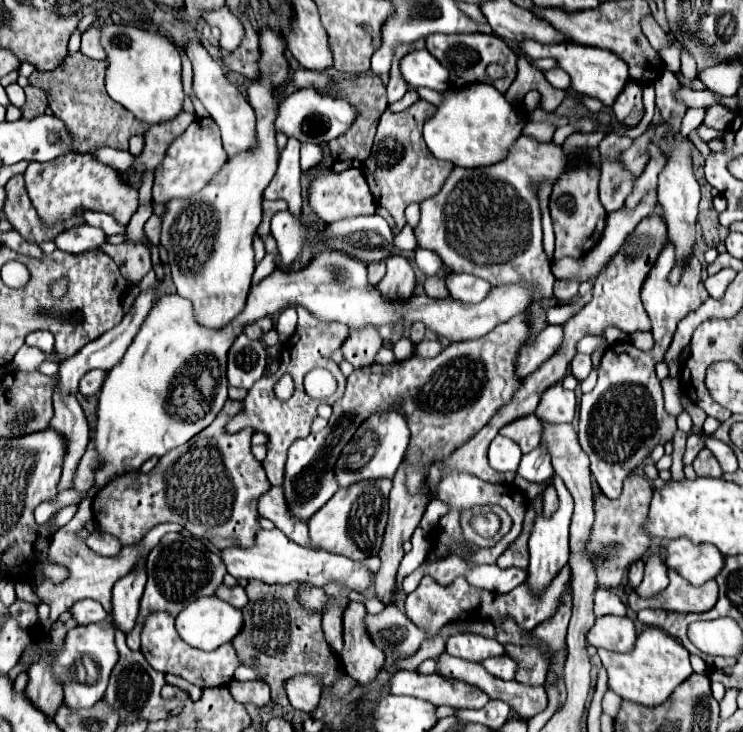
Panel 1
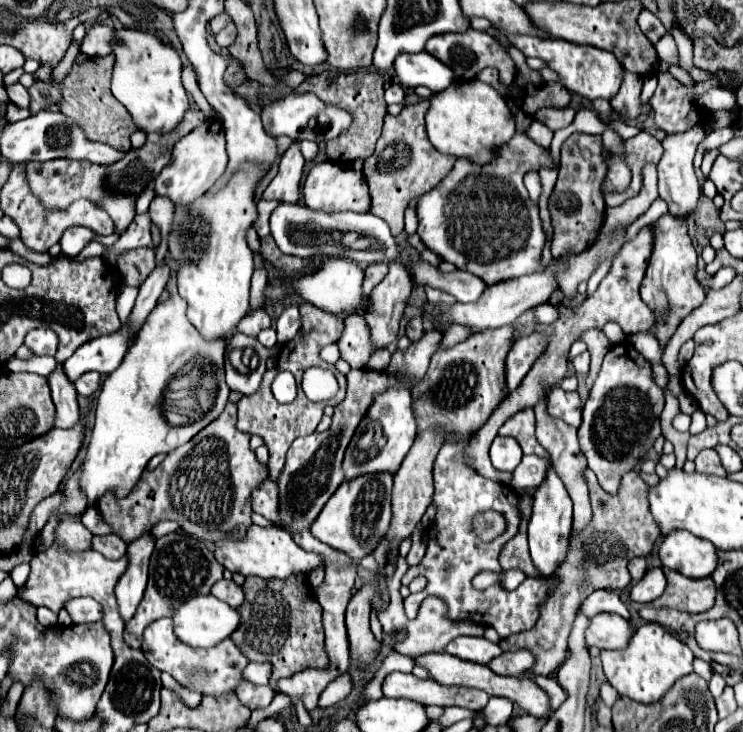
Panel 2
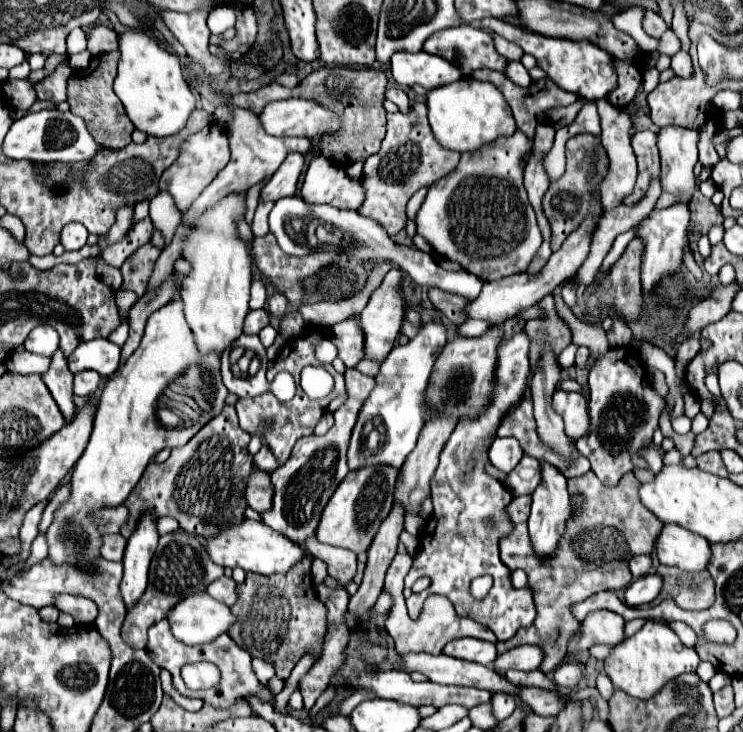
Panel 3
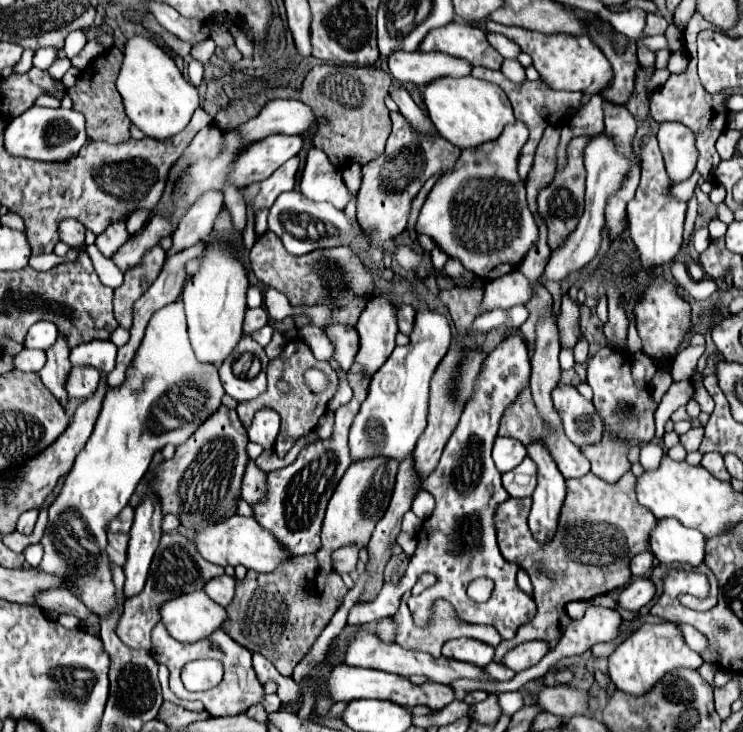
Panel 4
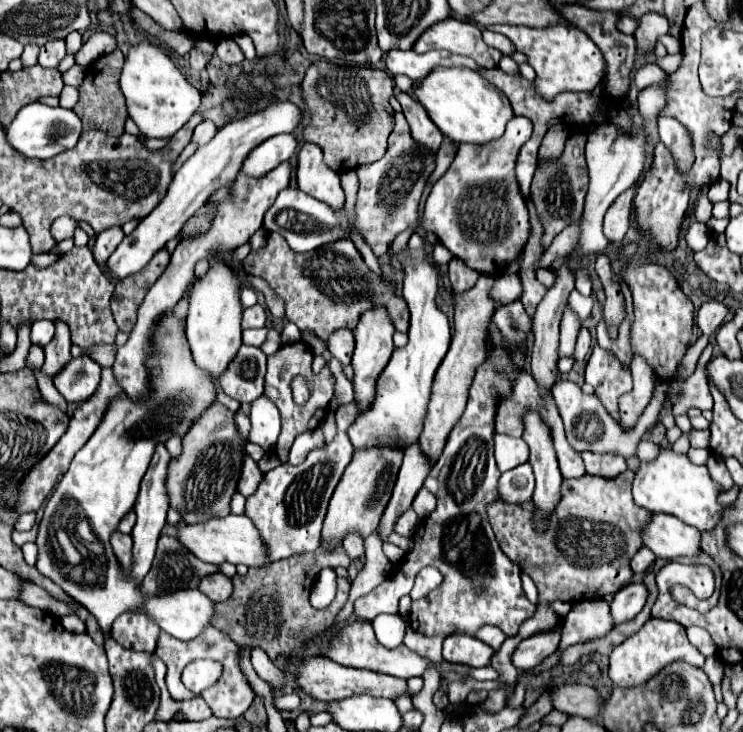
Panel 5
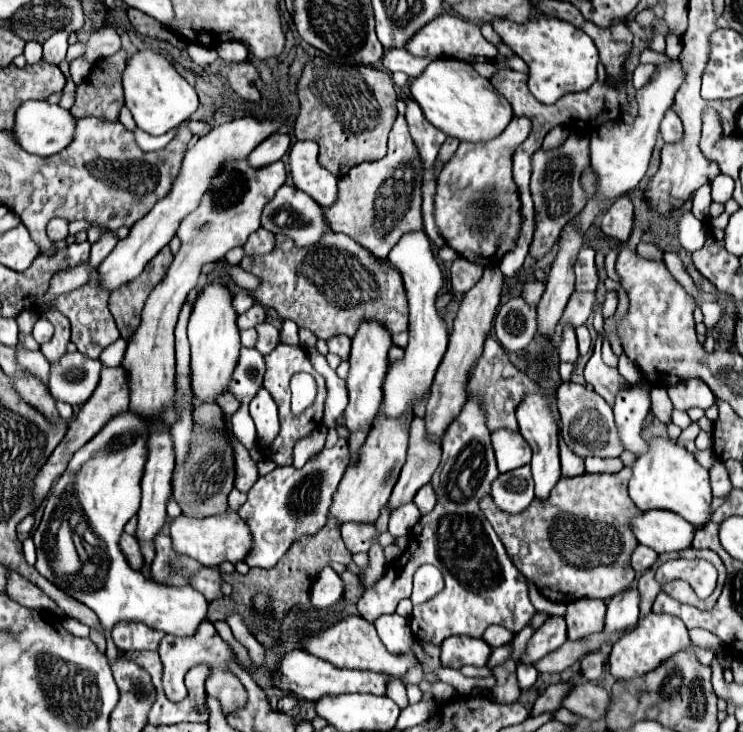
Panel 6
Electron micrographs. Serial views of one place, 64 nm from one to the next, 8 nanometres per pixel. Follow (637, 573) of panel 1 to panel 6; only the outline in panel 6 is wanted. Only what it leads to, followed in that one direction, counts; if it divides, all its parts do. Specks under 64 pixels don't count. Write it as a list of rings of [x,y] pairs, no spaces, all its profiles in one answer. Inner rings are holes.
[[[638,544],[636,550],[634,550],[634,554],[632,554],[632,568],[634,568],[636,572],[644,572],[644,570],[652,568],[652,564],[654,564],[656,560],[658,560],[658,554],[656,554],[652,548]]]

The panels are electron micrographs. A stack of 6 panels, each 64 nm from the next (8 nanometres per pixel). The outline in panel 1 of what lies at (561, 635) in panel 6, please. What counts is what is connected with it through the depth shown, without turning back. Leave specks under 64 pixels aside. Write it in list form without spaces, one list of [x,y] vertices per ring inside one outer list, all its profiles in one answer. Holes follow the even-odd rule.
[[[508,654],[504,656],[496,656],[496,658],[488,658],[482,662],[482,666],[492,674],[498,676],[502,680],[514,680],[514,674],[518,670],[518,662],[514,658],[510,658]]]

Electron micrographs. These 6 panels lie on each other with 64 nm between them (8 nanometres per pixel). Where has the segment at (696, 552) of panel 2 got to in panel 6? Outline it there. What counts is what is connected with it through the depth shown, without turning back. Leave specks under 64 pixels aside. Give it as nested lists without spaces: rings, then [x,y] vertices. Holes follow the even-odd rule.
[[[648,510],[632,518],[632,532],[640,544],[662,554],[690,548],[694,526],[674,512]]]

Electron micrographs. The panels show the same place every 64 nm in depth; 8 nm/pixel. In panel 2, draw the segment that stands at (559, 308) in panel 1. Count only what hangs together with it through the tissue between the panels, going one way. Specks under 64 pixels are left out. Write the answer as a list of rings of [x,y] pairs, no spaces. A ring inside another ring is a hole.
[[[542,304],[542,306],[536,306],[534,308],[534,318],[536,322],[544,322],[544,324],[550,324],[552,320],[556,320],[558,312],[552,304]]]

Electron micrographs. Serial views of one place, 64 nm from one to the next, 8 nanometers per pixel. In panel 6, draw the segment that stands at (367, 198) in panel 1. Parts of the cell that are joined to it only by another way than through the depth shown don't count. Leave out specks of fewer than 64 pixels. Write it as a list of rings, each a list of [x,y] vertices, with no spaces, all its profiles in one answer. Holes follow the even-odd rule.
[[[310,140],[292,144],[288,152],[294,186],[326,208],[336,200],[338,178],[332,176],[328,170],[324,170],[316,158],[318,158],[318,144]]]

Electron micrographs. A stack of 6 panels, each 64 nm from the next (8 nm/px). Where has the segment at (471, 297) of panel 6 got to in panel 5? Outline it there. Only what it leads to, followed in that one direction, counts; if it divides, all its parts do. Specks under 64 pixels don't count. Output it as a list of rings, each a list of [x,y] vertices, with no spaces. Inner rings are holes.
[[[482,274],[474,288],[456,296],[452,342],[450,342],[446,358],[442,360],[442,364],[440,364],[436,376],[434,376],[432,396],[430,396],[430,402],[428,402],[428,414],[426,414],[426,420],[424,420],[424,430],[418,438],[420,448],[424,448],[424,454],[432,456],[432,460],[438,460],[450,430],[460,420],[460,416],[466,408],[468,390],[470,390],[470,384],[474,380],[476,368],[484,362],[486,348],[488,348],[486,346],[486,332],[488,332],[492,314],[496,310],[496,302],[490,298],[490,290],[492,290],[494,282],[496,282],[496,276]]]

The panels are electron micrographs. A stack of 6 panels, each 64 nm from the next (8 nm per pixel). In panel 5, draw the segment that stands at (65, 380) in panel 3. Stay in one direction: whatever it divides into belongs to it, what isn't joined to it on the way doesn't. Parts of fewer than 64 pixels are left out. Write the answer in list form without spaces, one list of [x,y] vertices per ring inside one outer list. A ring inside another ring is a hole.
[[[54,320],[56,324],[56,334],[52,338],[50,344],[44,346],[44,366],[42,370],[48,374],[48,376],[54,376],[54,372],[60,372],[60,368],[64,368],[64,364],[72,358],[70,356],[70,330],[68,330],[68,324],[62,322],[62,320]]]

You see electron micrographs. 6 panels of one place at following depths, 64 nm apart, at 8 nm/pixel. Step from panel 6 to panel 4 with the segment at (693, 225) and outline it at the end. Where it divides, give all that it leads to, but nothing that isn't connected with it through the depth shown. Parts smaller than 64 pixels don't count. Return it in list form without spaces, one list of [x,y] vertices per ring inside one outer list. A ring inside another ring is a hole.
[[[694,228],[694,234],[692,234],[692,244],[694,244],[696,252],[704,252],[704,248],[708,248],[708,244],[710,244],[710,234],[708,234],[708,228]]]

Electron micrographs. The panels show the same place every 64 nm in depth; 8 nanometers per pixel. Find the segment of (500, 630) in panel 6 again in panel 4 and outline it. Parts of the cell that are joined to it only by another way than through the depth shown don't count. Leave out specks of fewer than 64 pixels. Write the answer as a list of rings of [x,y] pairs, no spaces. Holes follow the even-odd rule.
[[[438,600],[436,602],[436,612],[434,612],[434,622],[428,626],[428,628],[420,628],[412,622],[412,616],[410,616],[410,610],[408,606],[402,602],[400,604],[400,610],[394,614],[394,620],[398,624],[398,636],[396,636],[396,642],[406,648],[406,650],[416,650],[416,652],[428,652],[430,656],[434,658],[440,658],[440,648],[444,646],[446,640],[452,640],[452,638],[460,638],[460,636],[468,636],[468,638],[476,638],[480,642],[486,642],[490,646],[498,646],[502,642],[502,636],[498,634],[496,628],[492,626],[476,626],[476,624],[464,624],[462,620],[456,620],[456,616],[452,616],[452,606],[444,600]]]

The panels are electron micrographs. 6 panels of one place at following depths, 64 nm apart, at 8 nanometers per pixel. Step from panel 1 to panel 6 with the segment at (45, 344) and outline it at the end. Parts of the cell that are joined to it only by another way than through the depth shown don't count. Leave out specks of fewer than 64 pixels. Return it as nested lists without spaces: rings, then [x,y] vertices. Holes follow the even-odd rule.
[[[40,316],[33,327],[32,335],[36,342],[40,345],[48,342],[48,340],[52,338],[52,324],[48,322],[46,317]]]

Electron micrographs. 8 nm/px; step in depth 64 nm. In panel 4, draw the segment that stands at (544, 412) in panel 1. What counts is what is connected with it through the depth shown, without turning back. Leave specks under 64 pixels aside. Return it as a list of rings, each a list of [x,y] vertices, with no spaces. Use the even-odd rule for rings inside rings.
[[[558,384],[552,390],[552,400],[574,446],[598,444],[604,438],[606,424],[596,412],[594,402],[586,400],[572,384]]]

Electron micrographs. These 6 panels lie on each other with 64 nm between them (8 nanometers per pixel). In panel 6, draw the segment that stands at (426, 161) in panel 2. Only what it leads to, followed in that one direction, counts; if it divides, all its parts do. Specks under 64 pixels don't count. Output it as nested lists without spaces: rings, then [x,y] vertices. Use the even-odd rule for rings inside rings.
[[[398,116],[388,138],[388,154],[380,160],[374,162],[362,162],[354,166],[346,176],[338,180],[338,198],[330,208],[324,208],[324,218],[332,226],[334,232],[344,232],[350,238],[354,238],[358,244],[368,248],[374,256],[386,258],[388,252],[394,248],[394,244],[400,240],[404,232],[422,228],[422,214],[420,214],[420,204],[422,204],[422,164],[418,158],[418,150],[414,142],[410,140],[408,126],[404,116]]]

